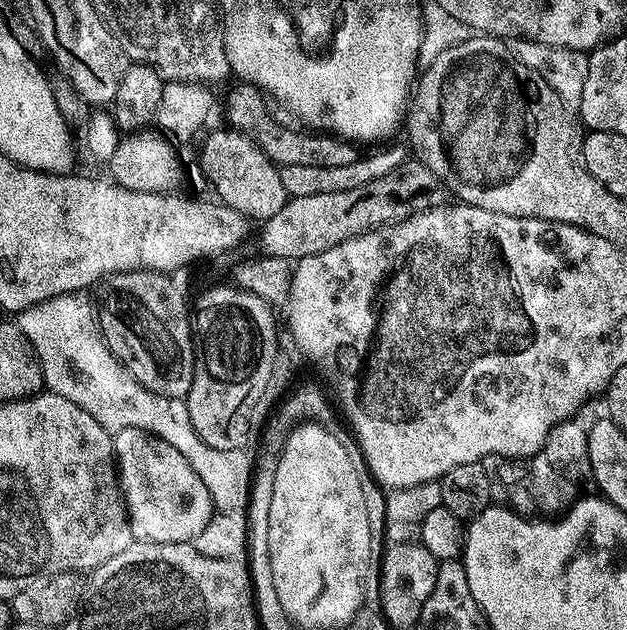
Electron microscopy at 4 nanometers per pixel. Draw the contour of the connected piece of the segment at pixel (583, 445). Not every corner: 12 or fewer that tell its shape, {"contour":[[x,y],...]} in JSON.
{"contour":[[559,423],[505,489],[564,514],[588,482],[589,431]]}

